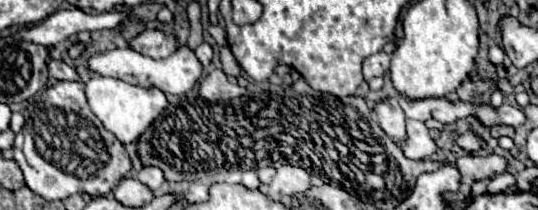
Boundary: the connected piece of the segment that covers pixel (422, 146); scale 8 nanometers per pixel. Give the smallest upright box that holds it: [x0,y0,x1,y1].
[398,119,436,159]

